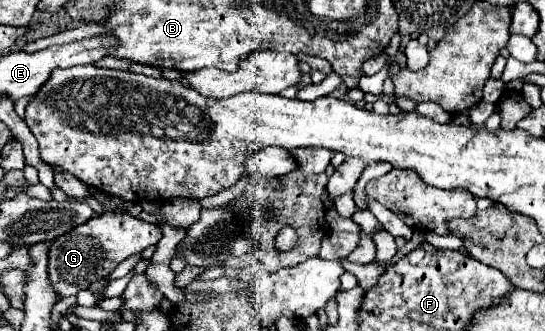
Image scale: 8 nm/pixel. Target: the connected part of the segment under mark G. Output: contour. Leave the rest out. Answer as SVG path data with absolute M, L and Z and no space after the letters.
M127 211L95 215L87 223L71 229L51 243L47 265L49 281L61 297L77 295L79 291L89 289L91 283L105 279L121 261L155 245L159 239L161 229L155 223L145 223Z

